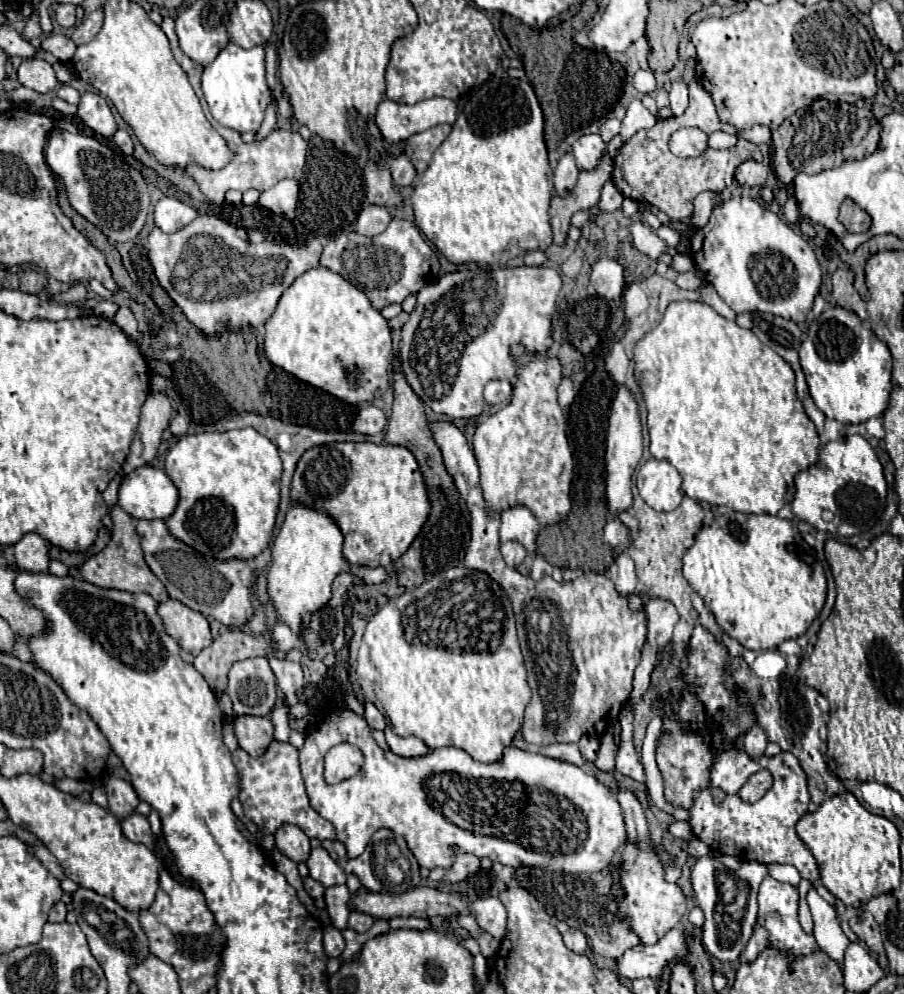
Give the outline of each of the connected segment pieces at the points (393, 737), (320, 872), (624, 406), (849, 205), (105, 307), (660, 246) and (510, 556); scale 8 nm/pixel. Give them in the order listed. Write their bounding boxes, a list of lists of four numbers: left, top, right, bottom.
[[383,724,429,758],[305,848,347,888],[605,386,643,514],[839,200,871,234],[93,300,118,320],[629,220,675,260],[501,540,525,566]]

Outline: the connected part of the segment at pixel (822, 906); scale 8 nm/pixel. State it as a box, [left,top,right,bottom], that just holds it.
[807,886,849,964]

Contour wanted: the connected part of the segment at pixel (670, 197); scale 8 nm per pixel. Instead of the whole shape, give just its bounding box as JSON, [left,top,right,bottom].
[613,80,763,222]

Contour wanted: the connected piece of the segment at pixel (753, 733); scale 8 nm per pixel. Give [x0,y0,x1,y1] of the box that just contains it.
[743,724,767,756]

